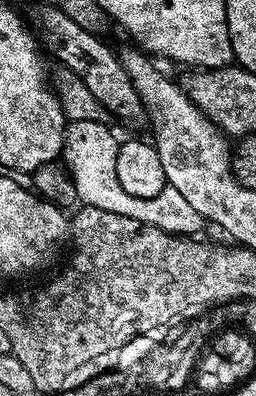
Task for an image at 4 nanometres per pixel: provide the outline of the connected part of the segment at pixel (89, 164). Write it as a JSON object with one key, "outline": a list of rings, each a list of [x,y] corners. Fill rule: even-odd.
{"outline":[[[72,122],[64,129],[63,159],[66,167],[72,173],[72,181],[81,205],[98,210],[110,210],[110,214],[122,214],[122,218],[134,218],[143,224],[152,224],[164,232],[173,234],[196,234],[200,227],[205,227],[206,221],[182,194],[172,192],[154,198],[134,198],[122,190],[118,182],[118,150],[120,144],[116,136],[108,128],[96,128],[92,122]]]}

